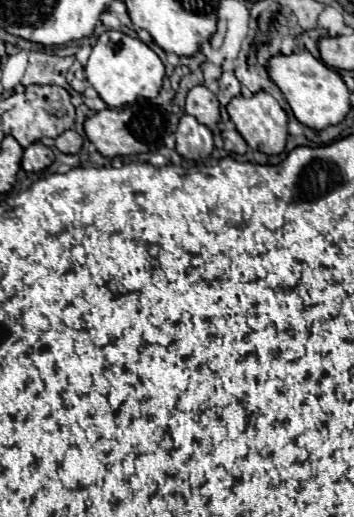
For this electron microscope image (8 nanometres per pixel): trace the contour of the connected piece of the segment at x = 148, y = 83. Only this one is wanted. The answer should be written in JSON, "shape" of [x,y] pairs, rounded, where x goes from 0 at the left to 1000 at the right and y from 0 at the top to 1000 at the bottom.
{"shape":[[[297,60],[251,106],[240,149],[308,207],[347,207],[387,191],[438,191],[455,176],[466,130],[444,103],[404,79],[342,60]]]}

